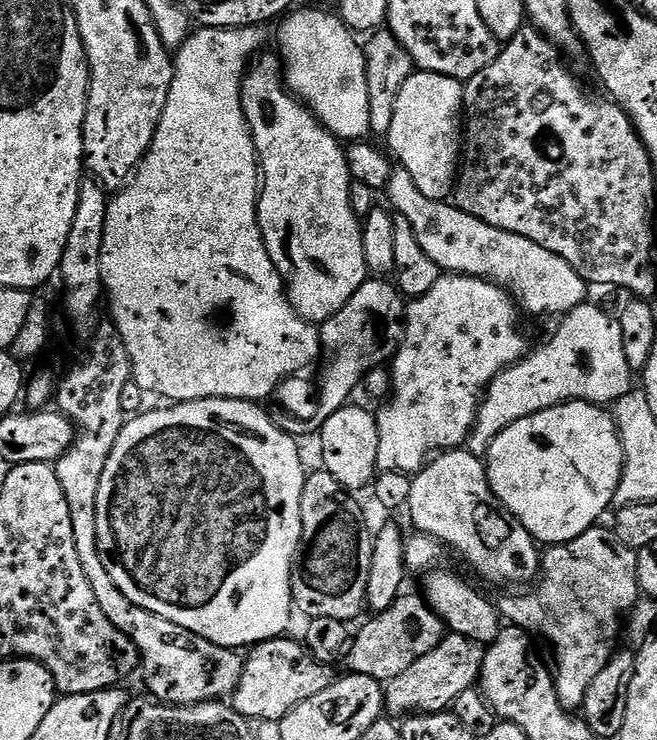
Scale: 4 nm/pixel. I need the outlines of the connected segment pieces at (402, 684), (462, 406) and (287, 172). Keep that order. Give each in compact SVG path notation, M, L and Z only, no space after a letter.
M455 634L445 635L440 643L418 657L413 664L406 666L402 674L383 685L384 707L389 713L393 712L393 717L400 716L399 718L407 717L409 714L443 712L451 709L454 698L458 698L462 690L477 683L480 662L477 645L471 640Z
M442 274L430 286L426 294L415 297L407 305L404 314L404 337L400 339L400 349L390 361L390 375L392 386L390 395L380 408L380 412L375 413L376 425L378 426L378 462L376 463L377 472L407 472L415 474L424 467L426 461L433 454L439 454L445 450L456 450L467 441L469 434L472 433L472 425L476 422L476 414L480 410L481 399L493 378L504 368L509 368L511 364L517 364L524 359L530 351L530 345L526 337L520 333L520 328L516 325L516 312L518 305L511 295L499 284L493 284L490 280L481 280L478 276L462 276L459 274Z
M264 55L253 59L242 82L242 110L246 114L246 122L252 127L262 177L260 201L256 204L258 222L266 250L278 274L284 278L292 309L302 319L319 326L338 314L338 310L354 298L358 286L369 279L366 258L362 254L362 220L352 212L350 188L353 178L341 141L330 135L314 113L285 88L279 55Z

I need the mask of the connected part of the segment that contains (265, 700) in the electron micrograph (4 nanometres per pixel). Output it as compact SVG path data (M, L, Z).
M288 639L263 640L247 653L249 656L243 661L230 703L238 714L250 722L279 722L287 712L294 710L294 706L306 702L306 698L314 698L314 694L322 694L322 690L333 682L332 664L323 664L314 659L299 639Z

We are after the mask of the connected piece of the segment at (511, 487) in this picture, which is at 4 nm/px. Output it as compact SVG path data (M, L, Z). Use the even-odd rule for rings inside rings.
M568 400L564 404L547 408L538 414L530 414L530 418L522 418L510 426L506 426L506 430L502 430L502 434L498 434L498 438L494 438L494 442L488 447L486 467L492 493L496 495L496 499L499 500L504 511L508 512L514 518L518 518L518 522L522 522L522 526L526 526L529 534L541 545L565 544L574 538L578 538L578 534L597 527L599 520L596 519L608 507L609 509L613 507L616 499L616 491L618 490L618 482L622 478L622 470L624 469L624 447L620 441L620 432L616 428L613 413L607 407L599 404L587 404L584 400Z

